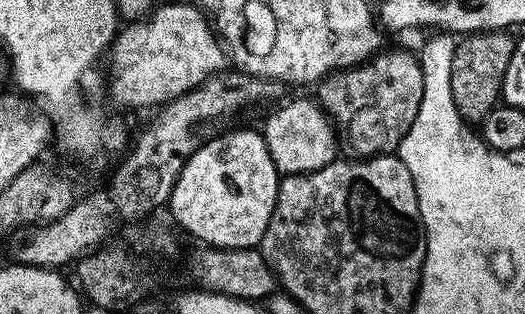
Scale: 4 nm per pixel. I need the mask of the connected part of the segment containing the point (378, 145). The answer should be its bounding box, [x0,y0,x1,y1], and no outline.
[315,49,424,159]

